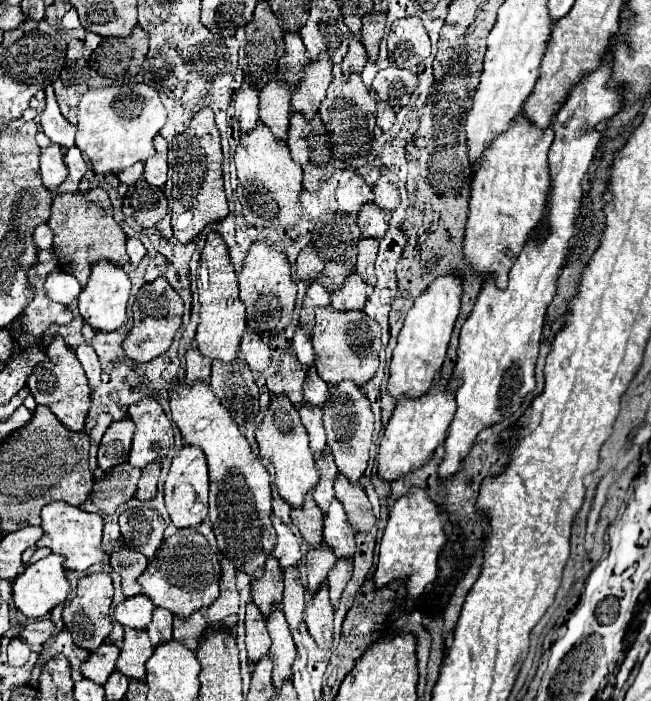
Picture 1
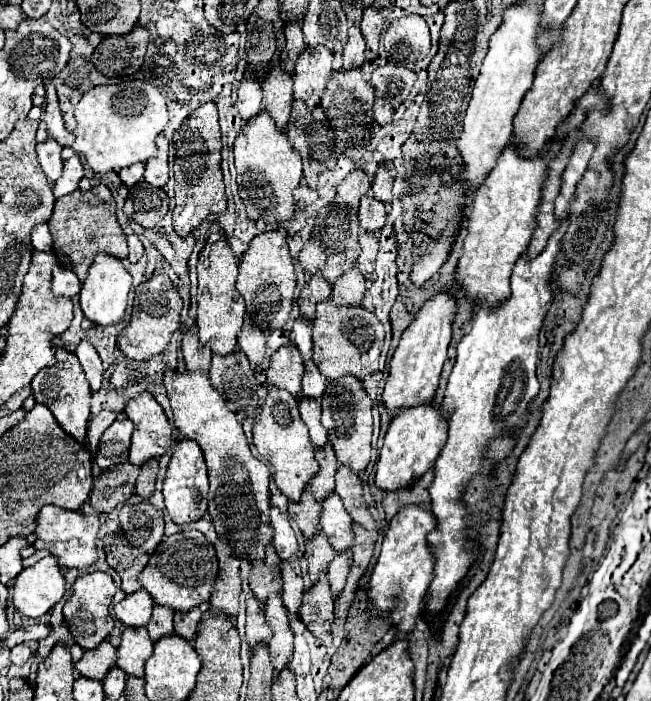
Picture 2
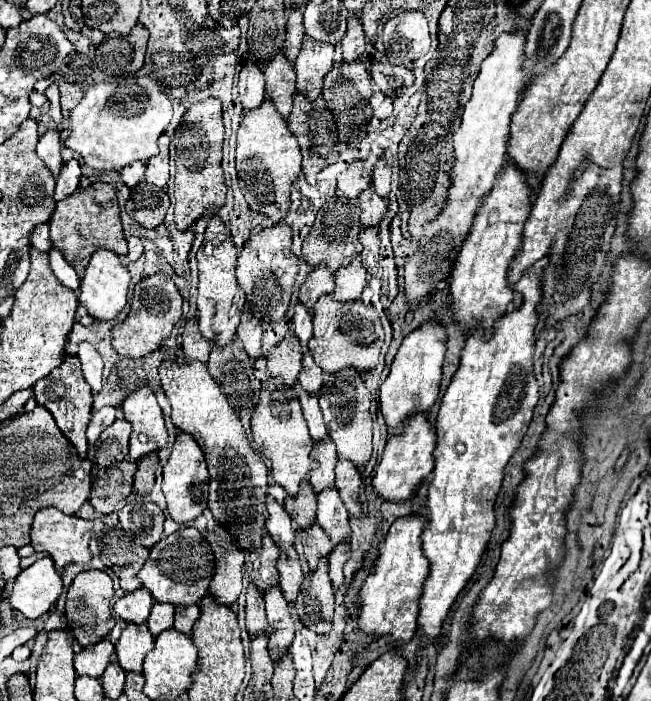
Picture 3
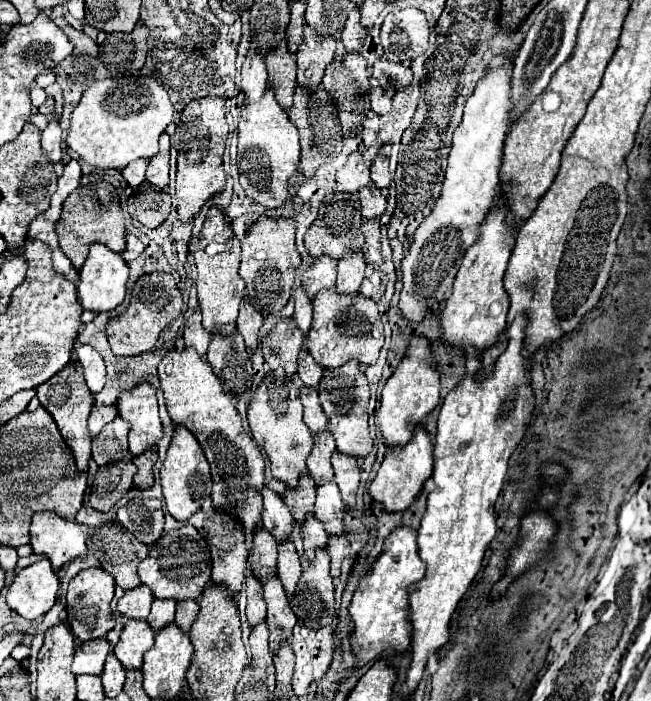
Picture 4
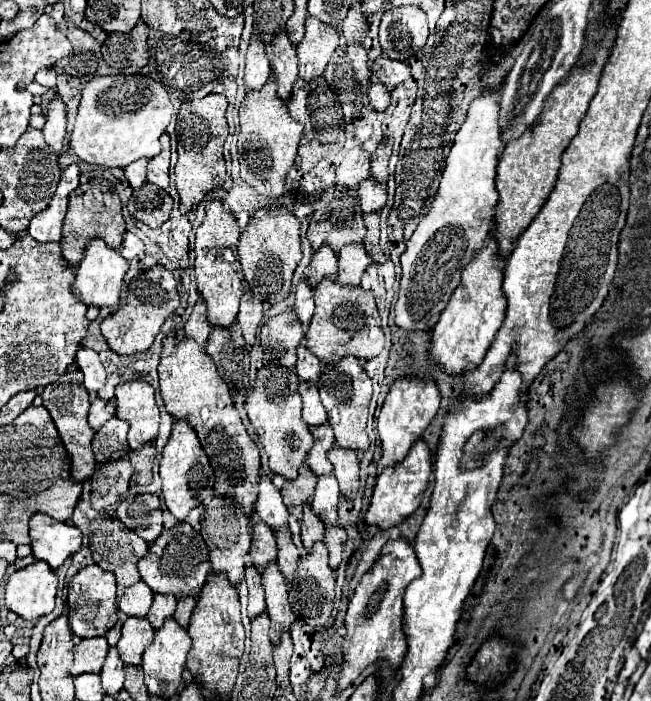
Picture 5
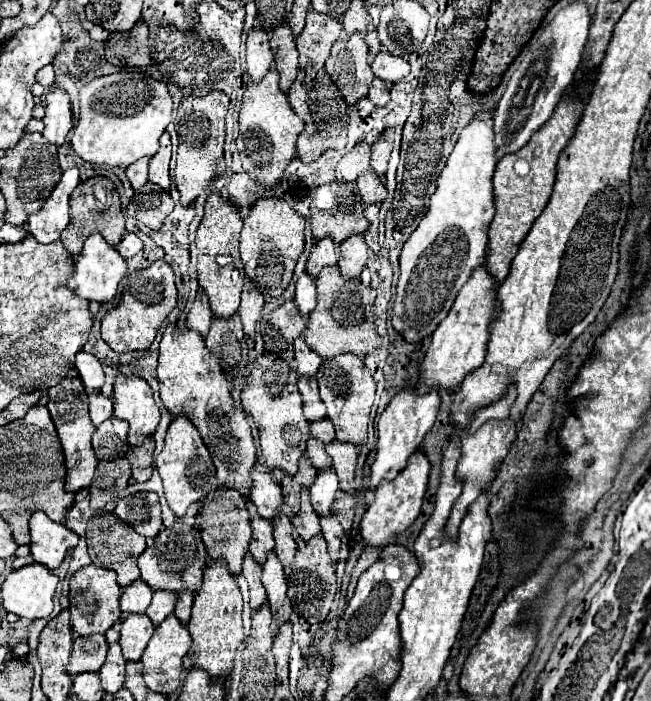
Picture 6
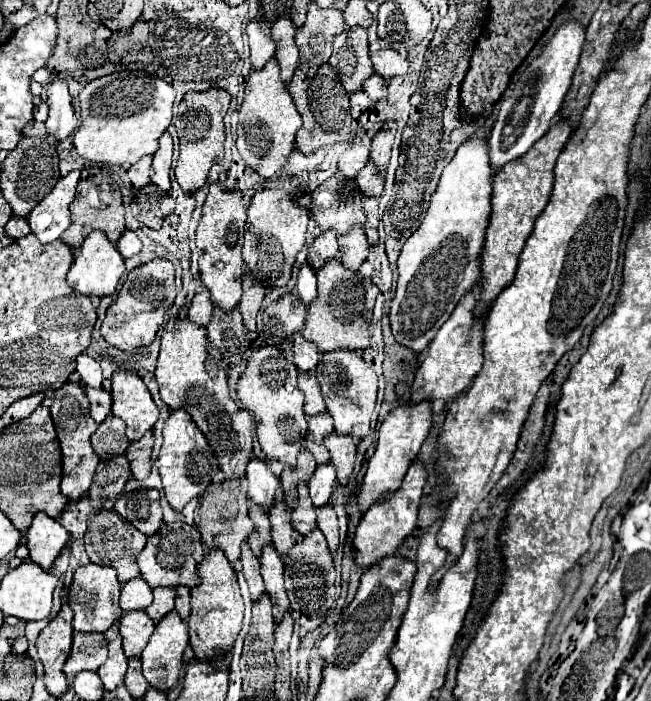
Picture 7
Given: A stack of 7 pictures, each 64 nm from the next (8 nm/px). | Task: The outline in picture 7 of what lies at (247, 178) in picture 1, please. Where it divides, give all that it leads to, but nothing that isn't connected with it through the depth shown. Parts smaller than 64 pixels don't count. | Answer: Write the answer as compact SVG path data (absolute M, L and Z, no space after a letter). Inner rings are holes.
M276 58L262 70L252 70L246 82L244 102L238 110L238 150L246 164L250 164L260 176L272 178L288 162L288 156L294 148L294 138L302 118L296 110L296 104L288 92L288 86L280 78L280 66Z

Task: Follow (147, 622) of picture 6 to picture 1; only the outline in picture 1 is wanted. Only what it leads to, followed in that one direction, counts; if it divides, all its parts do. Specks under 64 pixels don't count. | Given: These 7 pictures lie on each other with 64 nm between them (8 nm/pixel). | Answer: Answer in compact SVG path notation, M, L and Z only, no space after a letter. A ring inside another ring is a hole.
M126 630L124 644L120 648L120 656L116 668L134 680L146 678L146 660L152 656L154 646L146 634L146 630Z

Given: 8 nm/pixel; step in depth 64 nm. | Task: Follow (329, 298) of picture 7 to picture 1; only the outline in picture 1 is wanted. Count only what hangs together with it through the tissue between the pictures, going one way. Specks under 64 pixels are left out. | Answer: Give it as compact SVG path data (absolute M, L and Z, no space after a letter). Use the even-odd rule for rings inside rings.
M332 306L316 310L316 326L312 330L312 346L316 352L316 370L324 382L336 384L342 380L354 380L358 386L364 386L378 370L378 352L380 342L380 324L368 318L360 310L332 310Z

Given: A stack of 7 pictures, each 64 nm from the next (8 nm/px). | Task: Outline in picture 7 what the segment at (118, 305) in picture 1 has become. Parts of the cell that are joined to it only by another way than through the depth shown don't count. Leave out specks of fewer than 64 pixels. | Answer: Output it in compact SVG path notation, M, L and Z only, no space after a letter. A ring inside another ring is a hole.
M92 230L84 244L76 250L76 258L68 270L68 284L78 290L80 294L86 296L110 296L114 294L120 276L124 272L124 258L120 256L120 252L116 250L116 246L108 240L108 236L104 234L104 230Z

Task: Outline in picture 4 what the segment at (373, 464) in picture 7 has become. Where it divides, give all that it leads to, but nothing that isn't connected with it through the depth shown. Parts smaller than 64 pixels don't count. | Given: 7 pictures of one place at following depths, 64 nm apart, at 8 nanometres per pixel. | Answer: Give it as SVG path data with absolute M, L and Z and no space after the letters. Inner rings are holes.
M412 338L406 358L400 362L396 372L390 376L382 390L382 400L378 408L378 428L386 440L386 446L404 446L412 438L414 430L428 418L428 414L440 402L440 376L434 368L434 356L426 338Z

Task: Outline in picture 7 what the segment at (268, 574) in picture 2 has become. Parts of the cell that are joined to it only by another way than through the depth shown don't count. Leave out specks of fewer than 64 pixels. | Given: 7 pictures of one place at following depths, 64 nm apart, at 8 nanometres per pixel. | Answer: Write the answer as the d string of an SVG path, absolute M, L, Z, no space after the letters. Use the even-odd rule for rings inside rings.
M256 504L250 506L250 518L254 522L254 530L248 536L248 544L250 544L252 552L256 556L260 556L262 554L262 546L272 542L270 540L270 520L268 520L266 510L260 510L260 506L256 506Z

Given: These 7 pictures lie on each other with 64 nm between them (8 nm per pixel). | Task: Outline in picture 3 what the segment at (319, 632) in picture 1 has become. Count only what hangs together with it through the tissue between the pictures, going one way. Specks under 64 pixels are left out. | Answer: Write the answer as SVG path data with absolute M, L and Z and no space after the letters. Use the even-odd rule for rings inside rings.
M324 558L324 562L320 562L320 566L316 566L316 570L304 578L294 608L302 624L312 632L330 632L334 614L334 590L328 578L328 558Z

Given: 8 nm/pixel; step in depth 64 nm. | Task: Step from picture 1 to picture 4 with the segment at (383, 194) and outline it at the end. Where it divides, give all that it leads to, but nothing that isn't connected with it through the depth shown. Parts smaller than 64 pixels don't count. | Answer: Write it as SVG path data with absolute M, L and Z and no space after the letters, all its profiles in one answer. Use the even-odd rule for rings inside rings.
M378 154L372 162L372 182L382 190L390 186L390 172L388 172L388 158L384 154Z

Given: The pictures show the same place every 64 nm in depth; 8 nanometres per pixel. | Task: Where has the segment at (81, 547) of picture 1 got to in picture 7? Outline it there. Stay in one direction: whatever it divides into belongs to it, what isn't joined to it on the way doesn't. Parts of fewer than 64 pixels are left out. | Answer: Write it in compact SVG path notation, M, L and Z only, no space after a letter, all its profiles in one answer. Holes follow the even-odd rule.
M38 512L26 534L26 548L30 552L30 560L36 562L40 568L50 570L68 540L70 534L64 530L64 526L60 526L48 514Z

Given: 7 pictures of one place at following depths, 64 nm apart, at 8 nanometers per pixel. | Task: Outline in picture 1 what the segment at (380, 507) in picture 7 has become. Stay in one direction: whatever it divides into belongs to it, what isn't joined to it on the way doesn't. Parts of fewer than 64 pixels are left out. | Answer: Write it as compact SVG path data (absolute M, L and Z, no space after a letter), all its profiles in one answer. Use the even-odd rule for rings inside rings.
M436 382L430 388L430 392L418 400L404 398L404 402L398 402L380 442L378 476L382 480L394 482L404 474L408 474L410 470L422 468L428 456L434 454L436 448L446 440L446 432L454 418L454 412L456 412L454 392L452 390L448 392L448 386L440 386L440 382Z

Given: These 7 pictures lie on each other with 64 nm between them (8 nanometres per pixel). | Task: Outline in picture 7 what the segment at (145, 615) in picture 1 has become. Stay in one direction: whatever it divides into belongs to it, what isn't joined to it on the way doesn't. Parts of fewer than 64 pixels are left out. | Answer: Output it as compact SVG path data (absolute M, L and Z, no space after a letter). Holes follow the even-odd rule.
M138 576L122 586L120 606L124 612L144 610L150 606L150 602L152 602L152 588L148 586L148 582L144 582L144 578Z

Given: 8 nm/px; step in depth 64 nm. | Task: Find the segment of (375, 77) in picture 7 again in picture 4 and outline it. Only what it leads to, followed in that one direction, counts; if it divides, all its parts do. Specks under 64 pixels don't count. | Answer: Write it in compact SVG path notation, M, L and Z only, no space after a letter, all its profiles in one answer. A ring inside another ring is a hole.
M372 88L370 90L370 100L372 100L372 110L376 114L388 114L392 108L392 100L388 98L388 94L380 88Z

